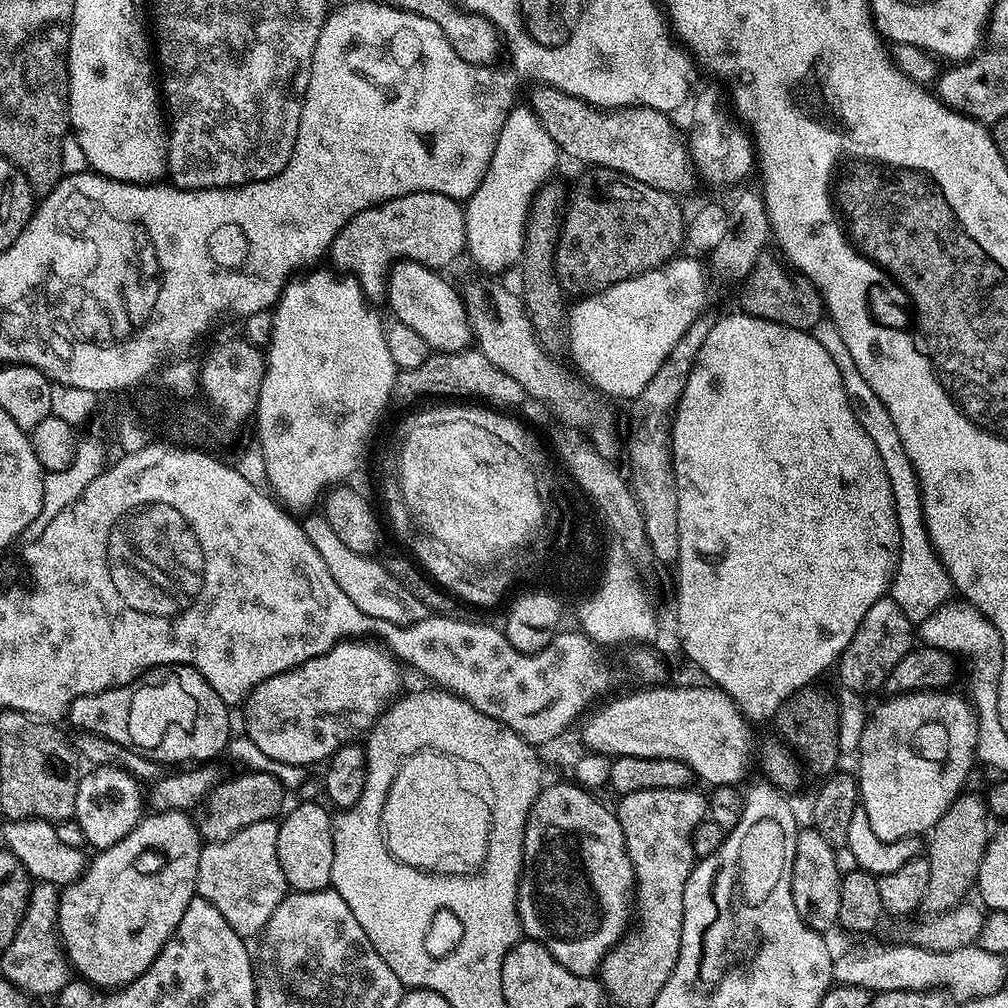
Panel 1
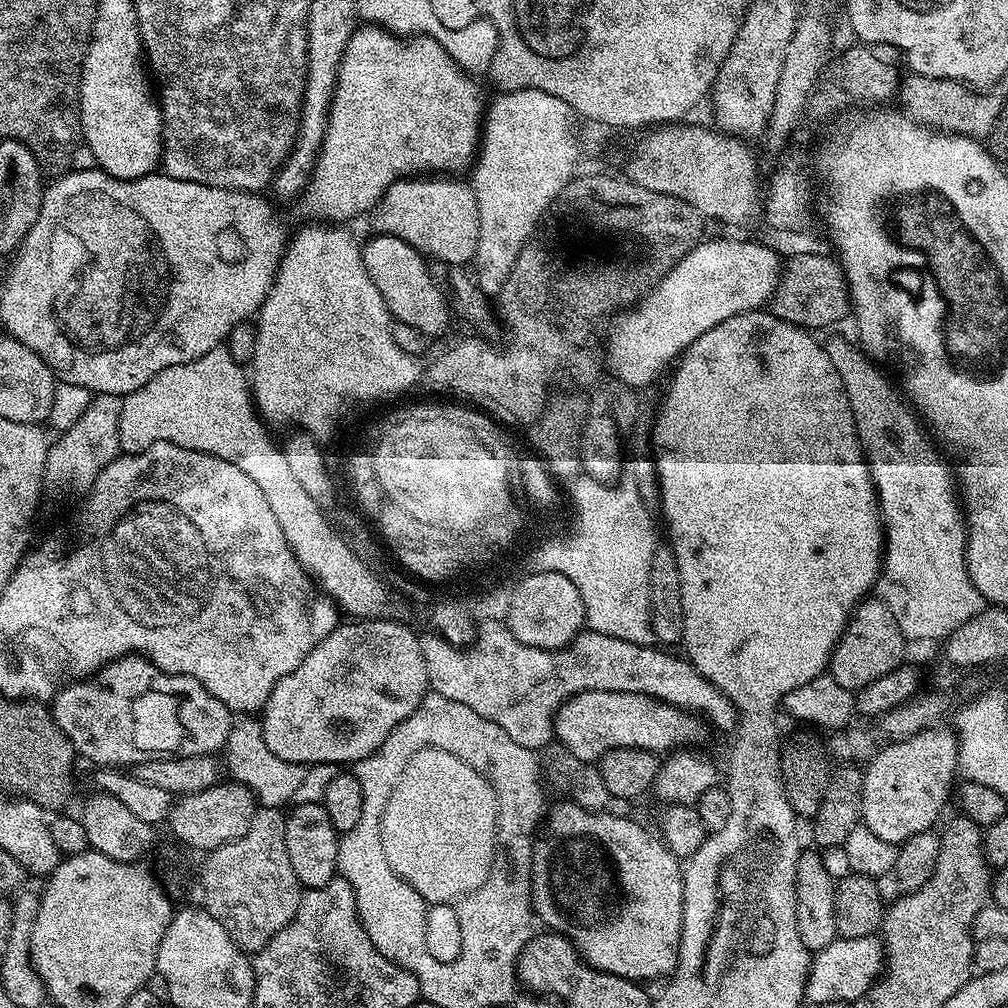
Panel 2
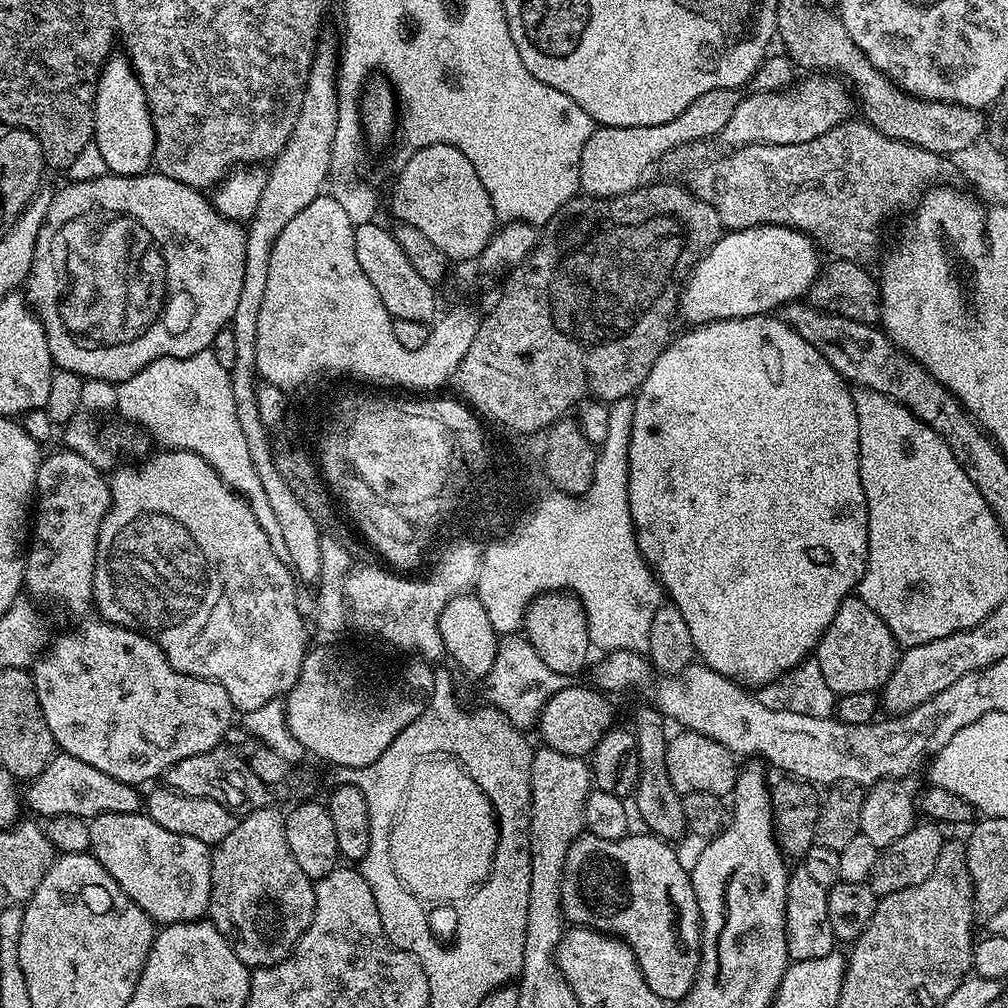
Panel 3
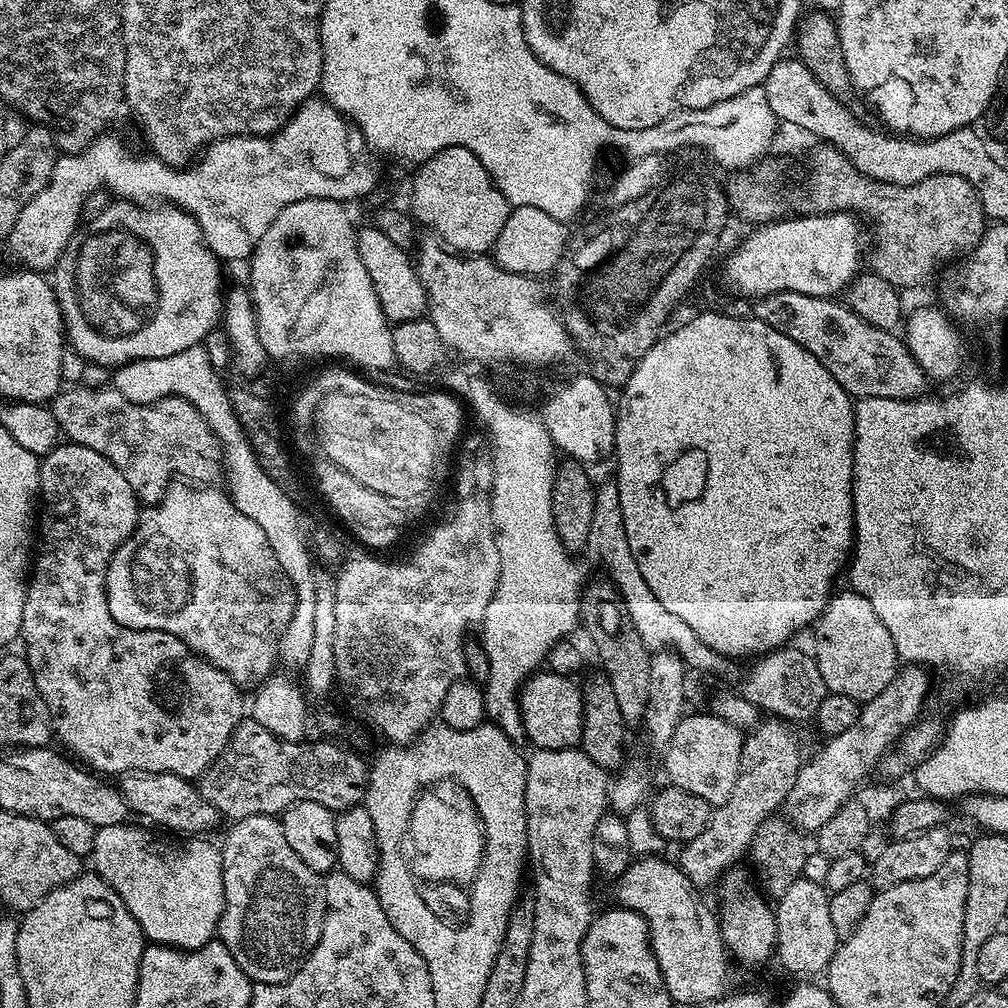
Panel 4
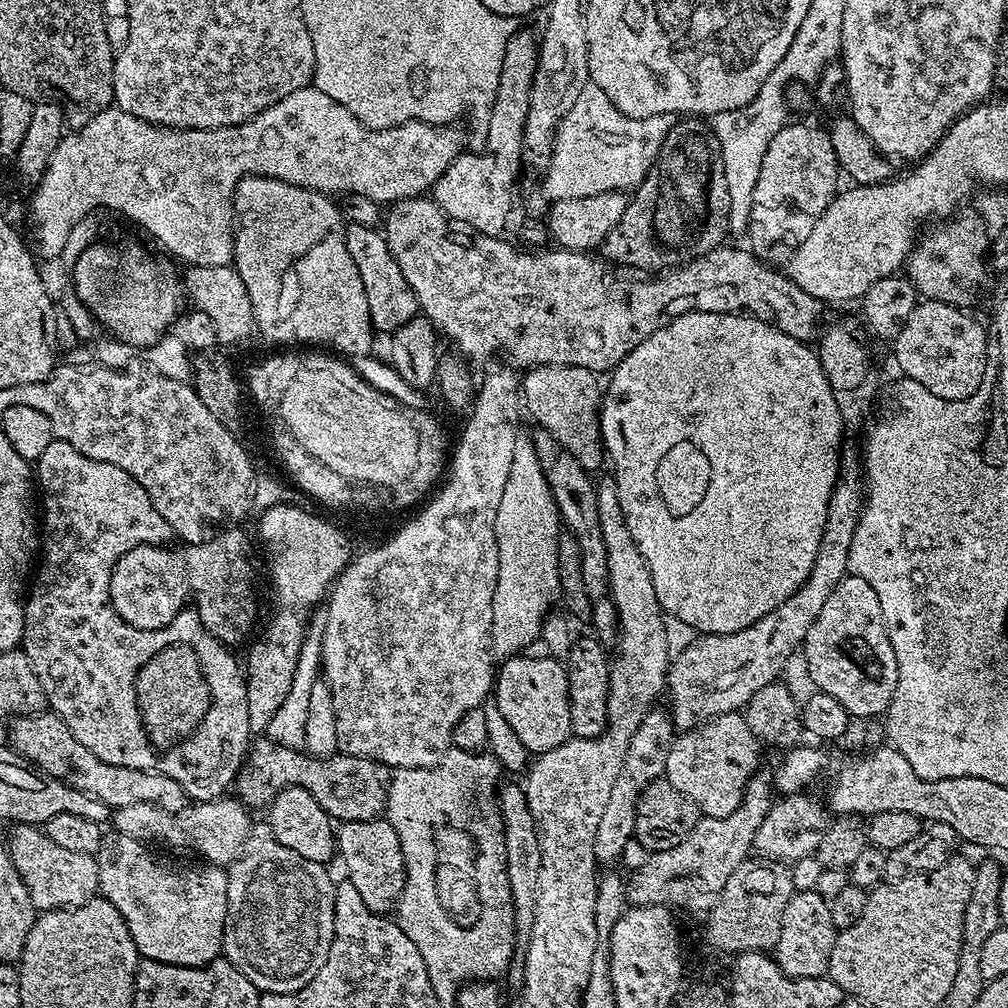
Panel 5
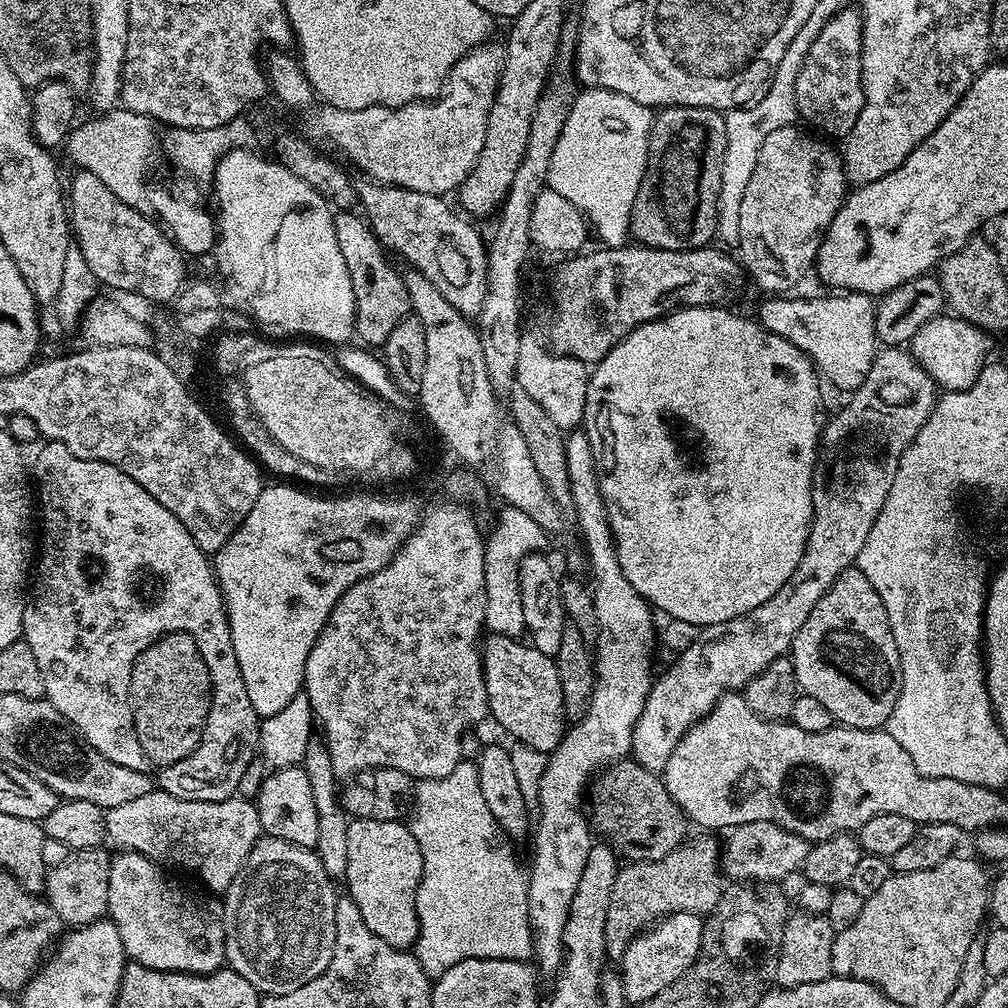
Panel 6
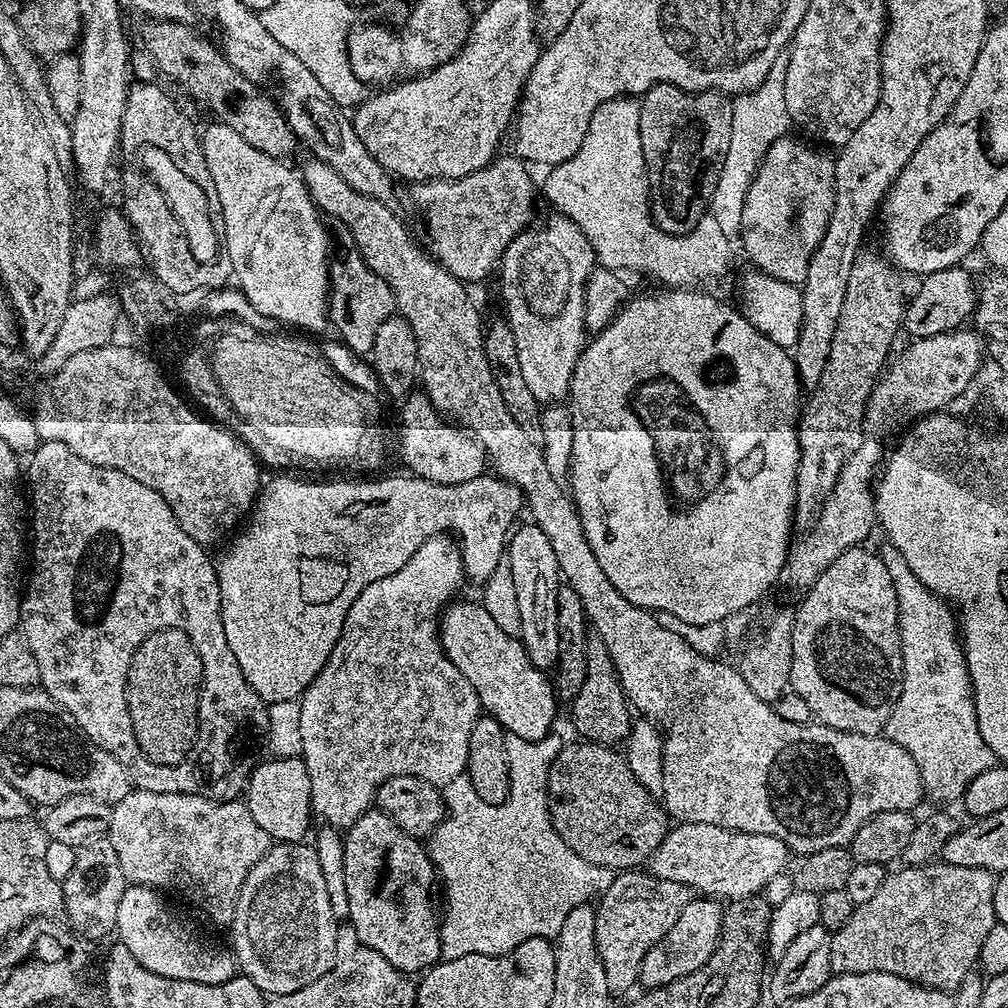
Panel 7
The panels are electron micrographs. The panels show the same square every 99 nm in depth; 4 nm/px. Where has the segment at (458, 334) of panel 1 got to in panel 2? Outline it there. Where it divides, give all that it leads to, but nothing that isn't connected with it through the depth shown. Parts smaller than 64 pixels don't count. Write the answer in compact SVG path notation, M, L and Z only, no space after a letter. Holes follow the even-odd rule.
M379 234L373 237L362 244L366 274L370 274L374 286L378 286L378 294L382 294L382 302L386 302L393 321L414 326L414 330L429 338L442 335L448 328L450 300L445 289L440 289L428 273L429 261L402 238Z

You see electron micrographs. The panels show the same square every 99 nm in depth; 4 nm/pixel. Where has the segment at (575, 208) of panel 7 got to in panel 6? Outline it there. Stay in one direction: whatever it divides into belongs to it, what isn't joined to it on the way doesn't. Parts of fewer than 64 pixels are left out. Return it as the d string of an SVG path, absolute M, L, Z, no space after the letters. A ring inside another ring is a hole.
M588 86L577 91L572 101L572 113L568 115L562 126L562 134L550 158L547 187L562 194L566 202L572 203L589 225L628 226L631 222L634 198L638 198L644 173L648 170L648 143L653 115L653 109L647 108L642 102L634 102L634 98L626 98L626 94L618 94L614 90Z

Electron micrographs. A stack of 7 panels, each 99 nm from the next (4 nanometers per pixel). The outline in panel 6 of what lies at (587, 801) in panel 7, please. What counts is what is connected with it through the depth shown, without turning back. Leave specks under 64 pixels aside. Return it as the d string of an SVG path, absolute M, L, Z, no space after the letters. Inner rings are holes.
M625 758L608 765L595 777L594 788L595 784L596 793L592 796L592 812L590 808L590 816L594 821L595 831L599 835L601 832L604 835L601 837L611 844L625 861L639 862L662 858L673 852L679 844L683 844L689 835L690 821L678 806L678 802L674 802L674 798L670 798L663 779L657 773L643 768L637 760Z

